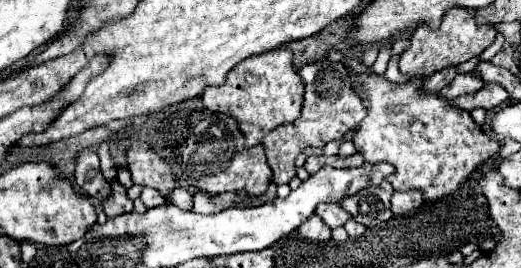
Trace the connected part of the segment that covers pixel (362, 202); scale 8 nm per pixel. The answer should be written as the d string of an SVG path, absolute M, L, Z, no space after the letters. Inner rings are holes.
M381 182L377 186L359 190L353 196L347 196L341 200L341 208L347 210L355 222L373 228L381 222L387 222L393 212L389 198L393 194L393 186L389 182Z

